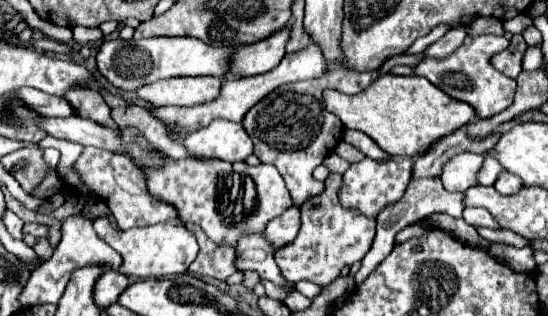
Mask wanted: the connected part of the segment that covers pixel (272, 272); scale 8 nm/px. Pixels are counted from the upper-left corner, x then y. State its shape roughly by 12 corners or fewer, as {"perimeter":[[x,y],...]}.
{"perimeter":[[262,234],[238,240],[238,270],[286,286]]}

